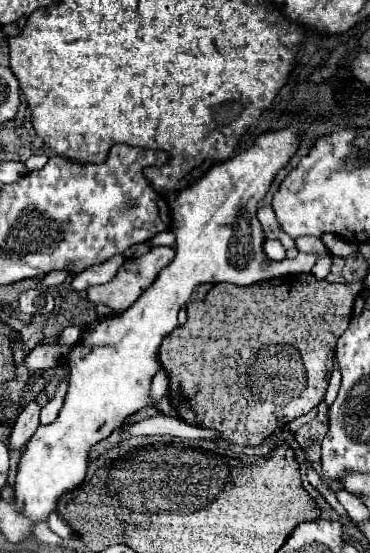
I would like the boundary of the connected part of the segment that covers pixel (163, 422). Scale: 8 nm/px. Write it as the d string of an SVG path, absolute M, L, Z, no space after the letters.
M154 415L150 419L144 419L136 425L128 425L122 427L120 431L112 433L106 441L94 445L90 449L90 453L102 453L106 447L120 443L126 437L134 437L134 435L176 435L176 437L190 437L190 439L212 439L212 441L220 441L220 433L216 433L214 429L200 429L196 425L186 425L184 421L178 421L174 417L168 415Z

